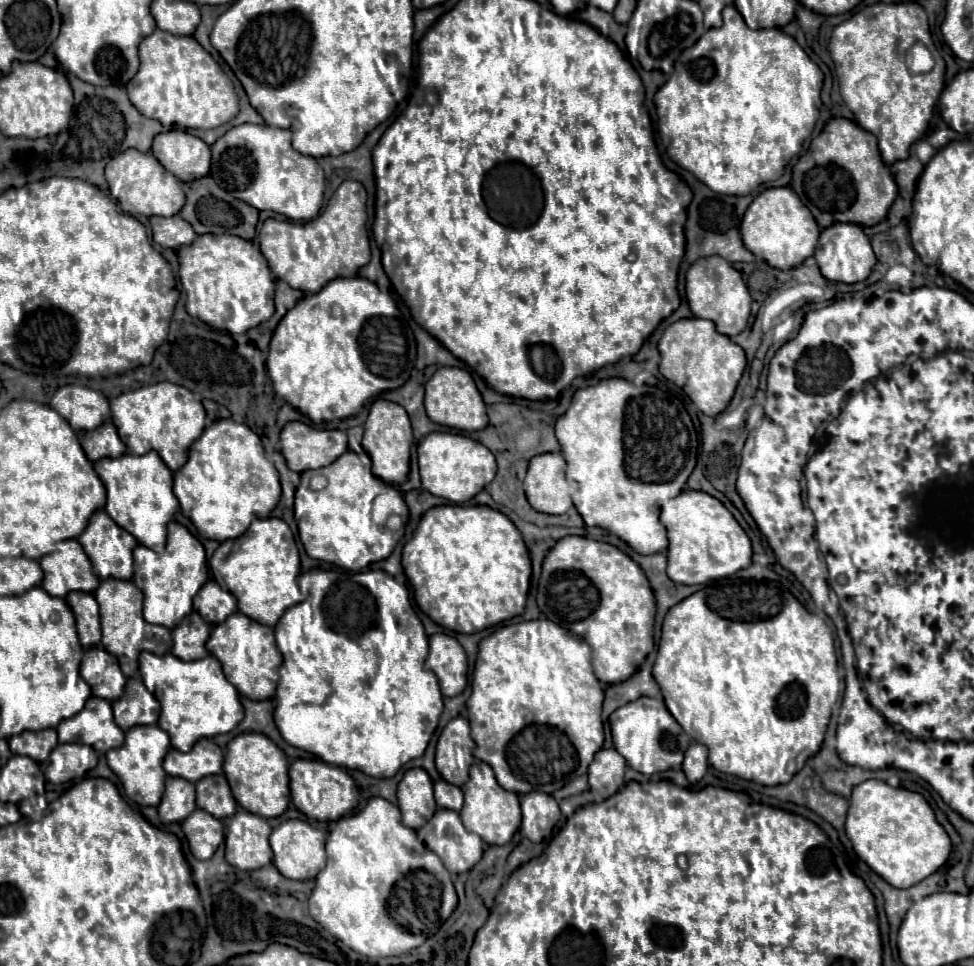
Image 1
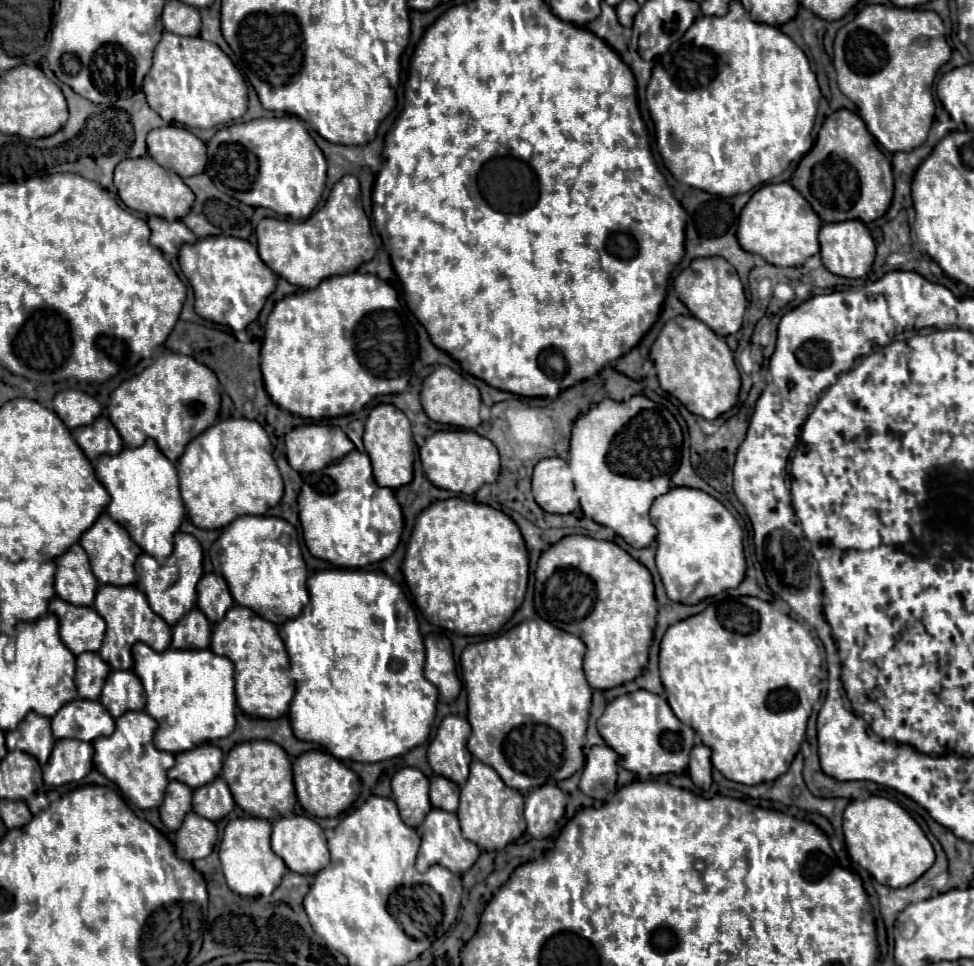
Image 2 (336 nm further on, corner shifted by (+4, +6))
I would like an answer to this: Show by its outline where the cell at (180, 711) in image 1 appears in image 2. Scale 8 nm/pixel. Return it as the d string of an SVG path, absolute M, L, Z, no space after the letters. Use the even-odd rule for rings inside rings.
M144 642L132 648L134 672L146 692L146 712L158 722L154 744L172 754L186 752L198 744L228 736L234 730L234 664L212 650L154 652Z

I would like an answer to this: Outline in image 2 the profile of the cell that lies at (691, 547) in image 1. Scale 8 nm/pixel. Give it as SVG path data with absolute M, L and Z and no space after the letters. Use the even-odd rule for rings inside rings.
M674 486L654 500L650 518L658 530L656 566L670 600L696 604L742 582L746 572L742 528L714 496L702 490Z

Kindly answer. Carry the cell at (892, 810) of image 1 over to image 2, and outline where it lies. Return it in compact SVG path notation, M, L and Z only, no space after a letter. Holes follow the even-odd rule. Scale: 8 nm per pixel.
M882 796L848 804L844 810L844 838L851 860L890 888L910 886L934 864L934 848L918 822L900 804Z

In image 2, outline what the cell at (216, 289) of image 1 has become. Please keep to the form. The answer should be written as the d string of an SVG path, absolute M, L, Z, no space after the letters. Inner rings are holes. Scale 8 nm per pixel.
M210 236L182 246L180 268L194 288L196 314L204 320L230 326L234 332L244 330L258 318L278 280L278 276L262 262L256 246L234 236Z

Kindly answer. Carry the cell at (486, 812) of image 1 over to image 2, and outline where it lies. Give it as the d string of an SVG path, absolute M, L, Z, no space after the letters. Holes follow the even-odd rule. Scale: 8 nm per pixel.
M478 760L470 762L470 776L462 786L458 807L462 834L468 840L478 844L482 850L502 850L506 844L524 834L526 822L522 810L524 798L518 790L506 786L492 766L486 766Z

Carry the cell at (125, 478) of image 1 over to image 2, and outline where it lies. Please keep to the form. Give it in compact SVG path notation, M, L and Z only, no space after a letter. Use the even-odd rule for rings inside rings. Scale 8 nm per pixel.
M148 438L138 448L124 448L120 454L102 454L96 460L96 476L110 494L108 514L126 526L130 538L154 556L166 558L172 552L172 536L184 518L184 504L178 488L176 466L158 450L156 442Z

